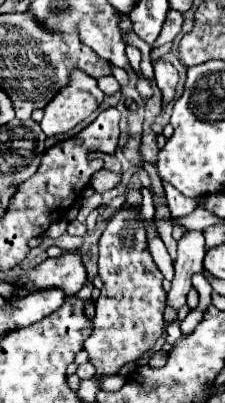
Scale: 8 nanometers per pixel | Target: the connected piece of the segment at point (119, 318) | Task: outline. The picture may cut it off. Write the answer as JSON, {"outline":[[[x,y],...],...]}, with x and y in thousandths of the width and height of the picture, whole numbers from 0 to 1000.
{"outline":[[[542,511],[489,546],[480,561],[444,591],[444,695],[462,700],[453,730],[427,744],[427,799],[418,799],[418,824],[409,834],[373,849],[373,868],[400,878],[400,898],[427,913],[453,913],[453,928],[516,928],[524,913],[560,898],[613,893],[640,873],[658,873],[684,849],[711,839],[729,819],[729,744],[738,725],[720,715],[720,675],[684,655],[667,625],[649,620],[649,576],[640,556],[622,551],[622,516],[578,516]]]}

